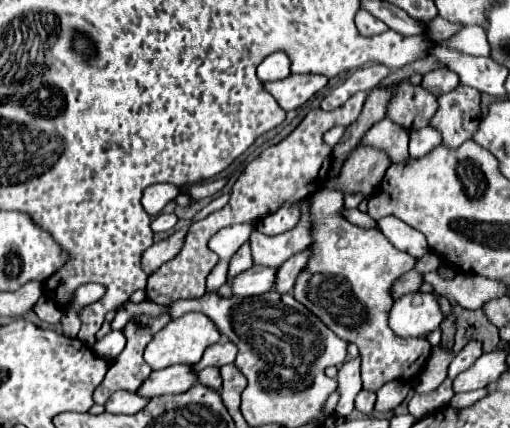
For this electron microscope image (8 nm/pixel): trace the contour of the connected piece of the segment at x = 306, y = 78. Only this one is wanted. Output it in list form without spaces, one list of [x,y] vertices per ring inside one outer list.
[[[289,75],[287,79],[265,83],[265,89],[277,99],[277,103],[285,111],[291,111],[311,99],[325,85],[327,79],[321,75]]]

